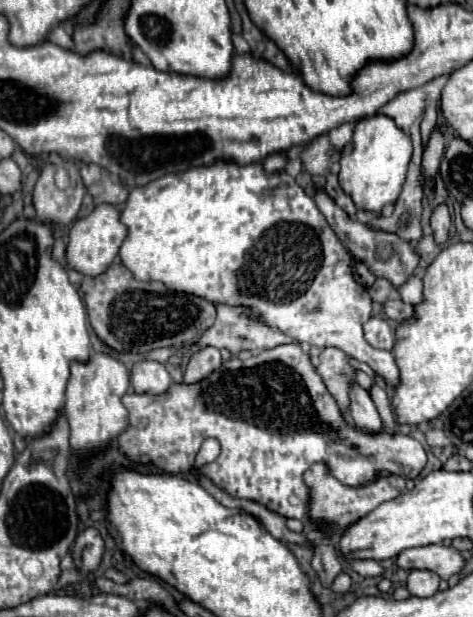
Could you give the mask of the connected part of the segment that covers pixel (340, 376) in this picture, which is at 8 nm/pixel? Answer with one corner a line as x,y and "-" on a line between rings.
325,348
319,354
319,364
315,368
317,368
317,374
323,378
329,394
337,400
343,416
347,416
349,390
351,390
351,382
355,380
355,372
357,372
350,365
349,357
343,350

